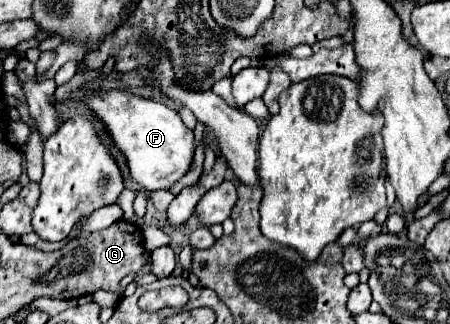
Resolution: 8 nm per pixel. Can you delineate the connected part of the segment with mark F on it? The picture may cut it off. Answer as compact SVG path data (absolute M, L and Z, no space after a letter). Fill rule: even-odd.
M88 90L82 98L92 114L104 124L112 144L124 154L132 180L146 190L168 190L190 168L194 156L194 134L184 128L180 116L170 106L136 96L128 90Z

